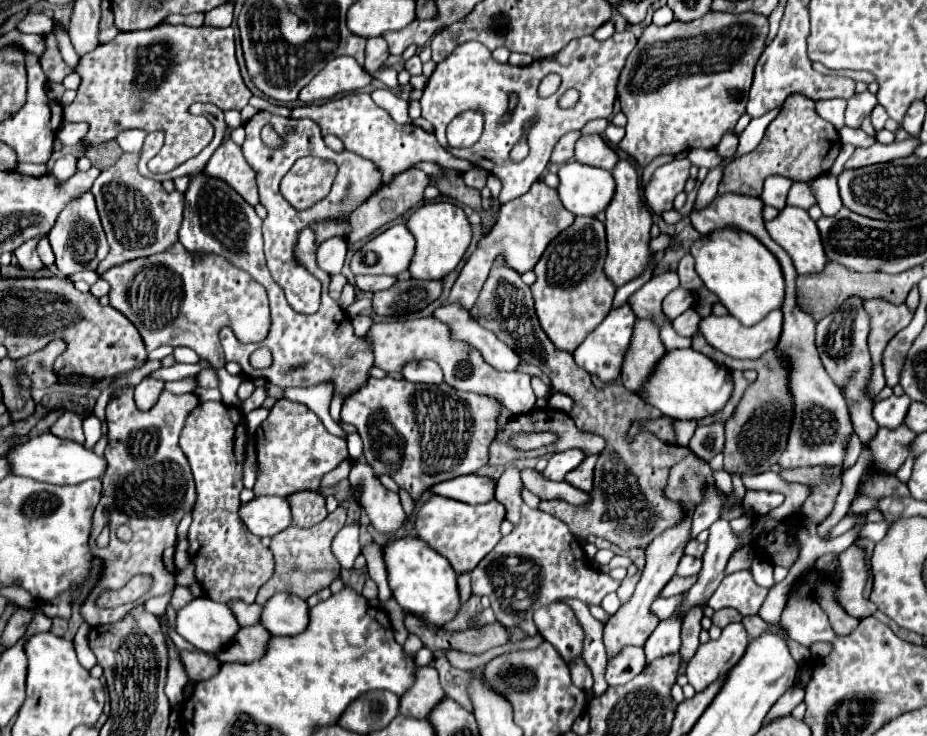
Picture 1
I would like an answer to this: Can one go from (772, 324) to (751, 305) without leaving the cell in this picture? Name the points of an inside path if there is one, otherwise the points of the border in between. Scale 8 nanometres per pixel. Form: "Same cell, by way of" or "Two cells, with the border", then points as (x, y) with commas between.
Two cells, with the border (728, 313), (730, 313), (732, 316), (735, 316), (744, 326), (753, 326), (754, 324), (759, 324), (760, 320), (763, 320), (772, 310), (780, 309)

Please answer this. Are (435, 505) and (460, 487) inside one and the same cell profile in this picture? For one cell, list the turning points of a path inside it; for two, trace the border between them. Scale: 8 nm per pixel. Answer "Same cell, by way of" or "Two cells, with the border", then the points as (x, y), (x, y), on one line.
Two cells, with the border (434, 495), (444, 496), (444, 498), (453, 498), (454, 500), (459, 500), (460, 502), (465, 502), (466, 504), (471, 505), (485, 504), (495, 499)

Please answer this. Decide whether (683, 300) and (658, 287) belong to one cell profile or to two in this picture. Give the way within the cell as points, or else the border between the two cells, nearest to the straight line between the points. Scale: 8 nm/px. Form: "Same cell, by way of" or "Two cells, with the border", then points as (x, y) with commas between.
Two cells, with the border (672, 321), (663, 313), (662, 302), (672, 290), (680, 286)

